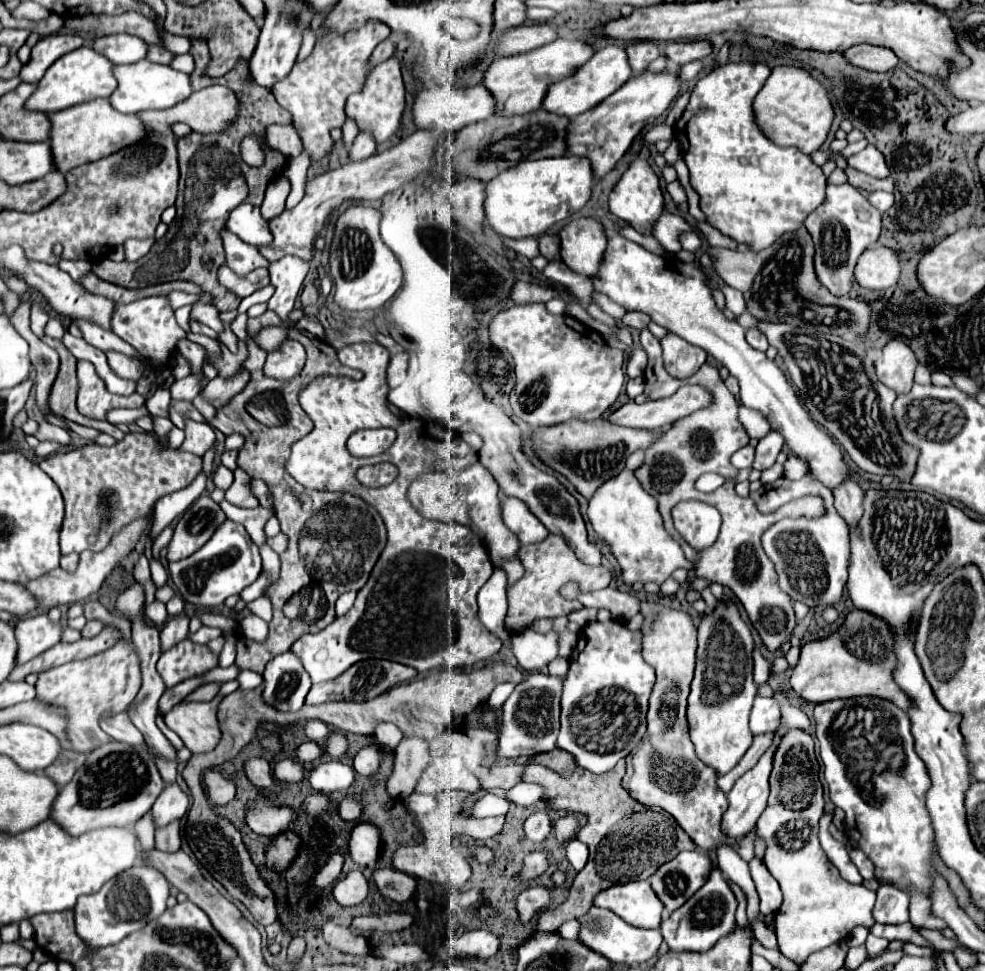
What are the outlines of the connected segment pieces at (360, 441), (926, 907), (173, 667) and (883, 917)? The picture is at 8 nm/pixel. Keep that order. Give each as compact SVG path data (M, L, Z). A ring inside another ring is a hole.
M378 428L378 430L358 430L348 440L348 450L352 456L376 456L388 450L394 442L394 428ZM364 448L368 452L364 452Z
M912 890L912 896L910 896L910 922L918 928L918 926L924 926L924 928L932 928L932 930L938 930L938 928L946 928L946 924L938 918L932 916L930 912L930 902L924 900L924 894L920 894L918 890Z
M182 640L170 652L161 654L156 669L167 687L174 686L190 677L201 676L218 666L218 654L208 646Z
M880 886L874 908L874 920L880 924L908 922L908 894L894 886Z

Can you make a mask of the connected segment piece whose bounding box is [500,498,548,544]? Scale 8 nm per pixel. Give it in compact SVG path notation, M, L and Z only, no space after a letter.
M504 498L502 504L502 520L508 526L510 532L518 536L522 544L534 544L538 540L546 538L546 528L544 524L522 504L518 498Z

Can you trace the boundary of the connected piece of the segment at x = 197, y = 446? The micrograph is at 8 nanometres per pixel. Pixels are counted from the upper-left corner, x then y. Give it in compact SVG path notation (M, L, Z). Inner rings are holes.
M186 418L184 432L186 432L186 440L182 444L182 450L192 452L192 454L202 454L204 456L204 452L216 440L216 434L214 434L214 430L210 428L208 422L194 422L194 420Z

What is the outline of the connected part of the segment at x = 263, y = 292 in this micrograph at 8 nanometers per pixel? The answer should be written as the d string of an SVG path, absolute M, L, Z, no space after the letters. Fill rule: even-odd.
M268 284L268 286L264 286L264 288L260 288L258 292L242 298L242 302L240 302L240 306L238 306L238 314L244 314L250 306L254 306L254 304L258 304L258 302L268 302L268 300L272 298L272 294L274 294L274 286Z

